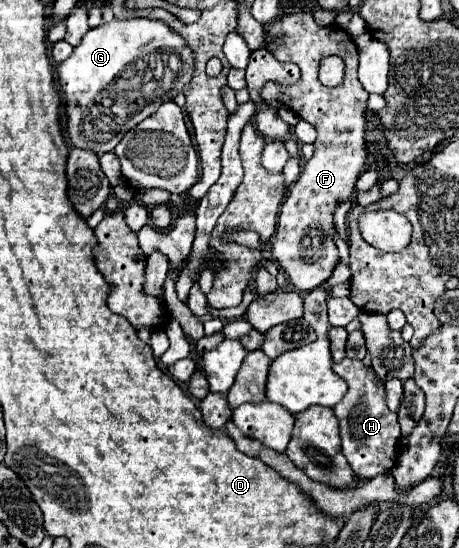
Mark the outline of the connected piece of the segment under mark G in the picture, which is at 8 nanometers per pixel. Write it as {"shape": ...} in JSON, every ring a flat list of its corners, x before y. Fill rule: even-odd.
{"shape":[[132,18,132,20,112,20,110,24,102,24,98,28,92,28,84,34,82,42,74,48,68,60,64,60,56,74,58,82,62,86,64,104,66,104,66,136,72,148,90,150,98,156,112,152,118,144,118,140,132,130,136,124,140,124,144,118,148,118,156,108,162,104,162,100,172,100,176,92,182,90,184,84,192,78,192,66,194,58,190,48,186,48,184,40,176,36,164,22,148,20,148,18],[154,52,168,52,176,54,182,60,182,70,172,82,172,88,160,88,160,92,132,92,132,82,124,80,124,66,136,64,136,60,144,60,148,54],[130,90,130,94,136,94,134,100,142,100,140,104,134,102,134,106,128,106,128,116,116,116,112,114,110,106,114,106,114,98,118,92]]}

